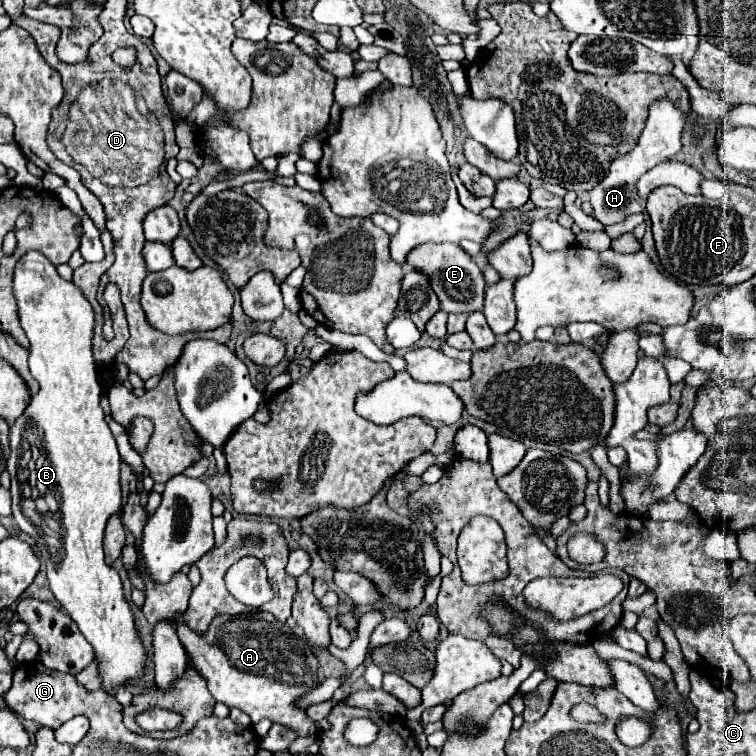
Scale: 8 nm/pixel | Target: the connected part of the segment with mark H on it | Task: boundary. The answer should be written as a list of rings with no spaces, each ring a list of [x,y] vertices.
[[[658,99],[658,101],[652,103],[650,115],[648,115],[648,123],[646,123],[642,135],[638,137],[636,147],[632,151],[624,153],[624,155],[618,155],[612,161],[606,177],[596,187],[592,187],[588,191],[588,199],[590,199],[590,205],[592,205],[592,217],[594,219],[598,219],[604,227],[608,227],[608,225],[614,225],[614,223],[624,221],[628,215],[634,215],[634,213],[642,213],[644,211],[644,205],[642,205],[642,199],[638,195],[636,183],[656,163],[662,163],[666,159],[672,159],[680,151],[680,147],[682,147],[680,135],[682,135],[684,123],[686,123],[686,115],[682,115],[674,107],[672,101]]]

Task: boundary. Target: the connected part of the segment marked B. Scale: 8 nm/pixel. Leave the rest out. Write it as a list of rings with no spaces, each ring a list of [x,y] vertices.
[[[26,251],[14,267],[12,293],[18,305],[20,325],[30,341],[30,373],[38,381],[40,391],[32,397],[24,415],[16,419],[10,433],[10,459],[8,473],[12,479],[12,517],[18,527],[28,533],[46,563],[50,591],[62,605],[80,633],[94,647],[98,661],[98,675],[102,679],[102,691],[108,697],[116,697],[118,687],[128,687],[130,681],[142,681],[146,675],[146,649],[138,635],[136,619],[130,603],[124,597],[122,581],[116,569],[106,565],[102,553],[104,527],[110,515],[122,509],[120,491],[120,455],[116,441],[104,421],[100,409],[100,385],[96,379],[96,363],[92,355],[92,337],[96,313],[84,293],[58,275],[56,267],[40,251]]]

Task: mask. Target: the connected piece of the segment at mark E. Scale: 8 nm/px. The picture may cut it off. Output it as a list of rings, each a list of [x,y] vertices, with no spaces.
[[[426,243],[420,245],[416,249],[412,249],[406,255],[406,263],[404,267],[412,267],[420,273],[424,273],[430,281],[432,291],[438,295],[442,311],[446,313],[472,313],[482,309],[482,301],[484,301],[484,277],[480,267],[474,263],[474,259],[462,251],[460,245],[456,243]]]

